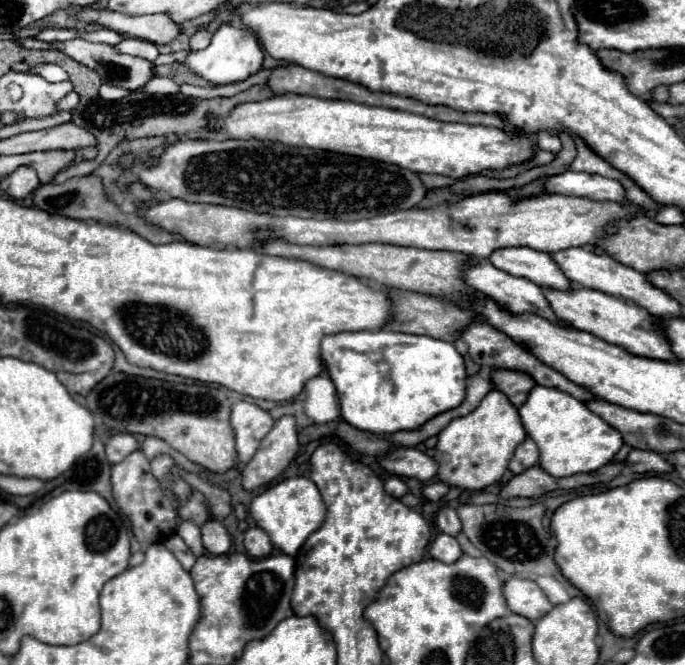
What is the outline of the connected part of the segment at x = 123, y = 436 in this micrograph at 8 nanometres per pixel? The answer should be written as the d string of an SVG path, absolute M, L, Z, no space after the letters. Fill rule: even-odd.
M121 432L121 434L115 434L109 438L107 446L105 446L105 452L107 452L107 460L111 464L119 464L121 460L125 460L125 456L129 456L131 452L139 450L139 444L137 440L127 434L127 432Z

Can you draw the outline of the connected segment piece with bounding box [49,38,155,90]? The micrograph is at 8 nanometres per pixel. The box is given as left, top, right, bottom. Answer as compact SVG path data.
M73 38L73 40L53 40L53 42L49 42L49 48L67 54L69 58L73 58L75 62L79 62L81 66L85 66L89 70L95 70L103 84L113 84L113 86L119 86L119 88L125 88L125 90L143 88L155 76L153 62L149 62L145 58L139 58L139 56L121 54L111 44L101 44L101 42L89 42L89 40L83 40L83 38Z

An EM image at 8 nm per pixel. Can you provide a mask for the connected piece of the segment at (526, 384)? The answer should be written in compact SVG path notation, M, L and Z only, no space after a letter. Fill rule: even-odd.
M493 370L489 378L493 382L493 388L503 392L515 408L519 408L527 400L529 390L535 386L533 380L529 380L529 376L521 376L521 372Z

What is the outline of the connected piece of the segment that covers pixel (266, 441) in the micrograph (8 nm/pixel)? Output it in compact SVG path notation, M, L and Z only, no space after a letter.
M283 416L275 422L271 432L261 440L261 446L253 460L241 470L241 484L247 492L253 492L277 476L291 464L299 450L297 426L293 416Z

